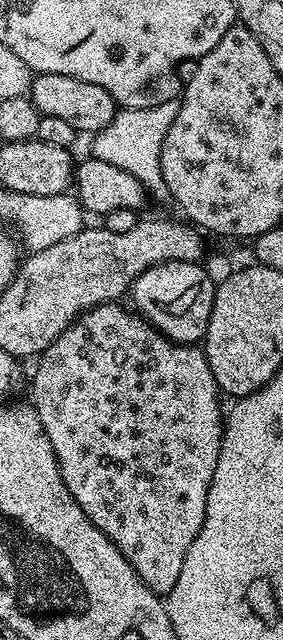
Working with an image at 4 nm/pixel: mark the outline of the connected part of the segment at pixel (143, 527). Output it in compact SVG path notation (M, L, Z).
M122 303L98 305L77 317L37 358L38 366L34 369L34 382L30 385L30 393L34 396L32 404L36 415L40 415L40 423L44 423L44 431L48 439L52 439L52 451L56 451L60 475L68 491L72 491L72 499L80 503L80 511L84 511L84 515L88 515L88 519L92 519L92 523L96 523L96 527L100 527L100 531L104 531L104 535L112 539L124 559L132 563L136 575L144 579L144 583L153 593L165 595L172 591L172 587L176 587L176 579L180 579L180 567L184 567L184 555L188 547L192 547L192 539L196 539L204 523L208 487L212 483L216 459L222 446L224 405L222 409L223 398L212 375L212 367L208 367L205 352L197 344L179 345L176 341L169 341L145 317L127 309Z

